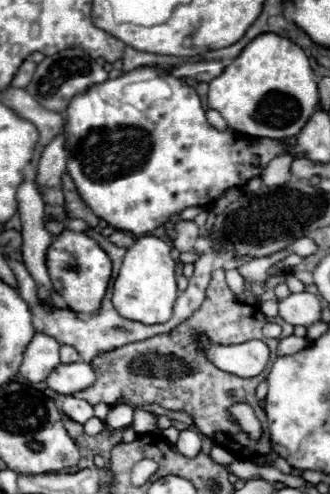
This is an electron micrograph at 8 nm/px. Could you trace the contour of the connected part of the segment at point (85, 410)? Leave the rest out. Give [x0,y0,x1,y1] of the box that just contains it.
[61,396,93,424]

